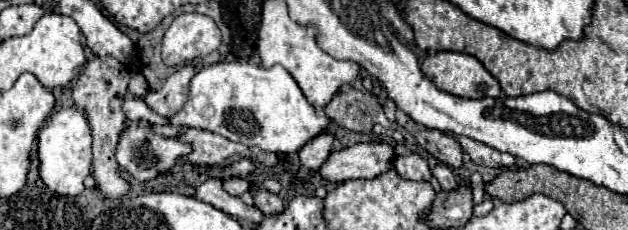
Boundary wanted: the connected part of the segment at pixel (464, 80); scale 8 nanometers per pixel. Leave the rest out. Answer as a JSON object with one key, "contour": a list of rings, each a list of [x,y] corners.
{"contour":[[[438,52],[422,62],[422,74],[444,90],[462,98],[498,98],[500,86],[494,76],[470,54]]]}

